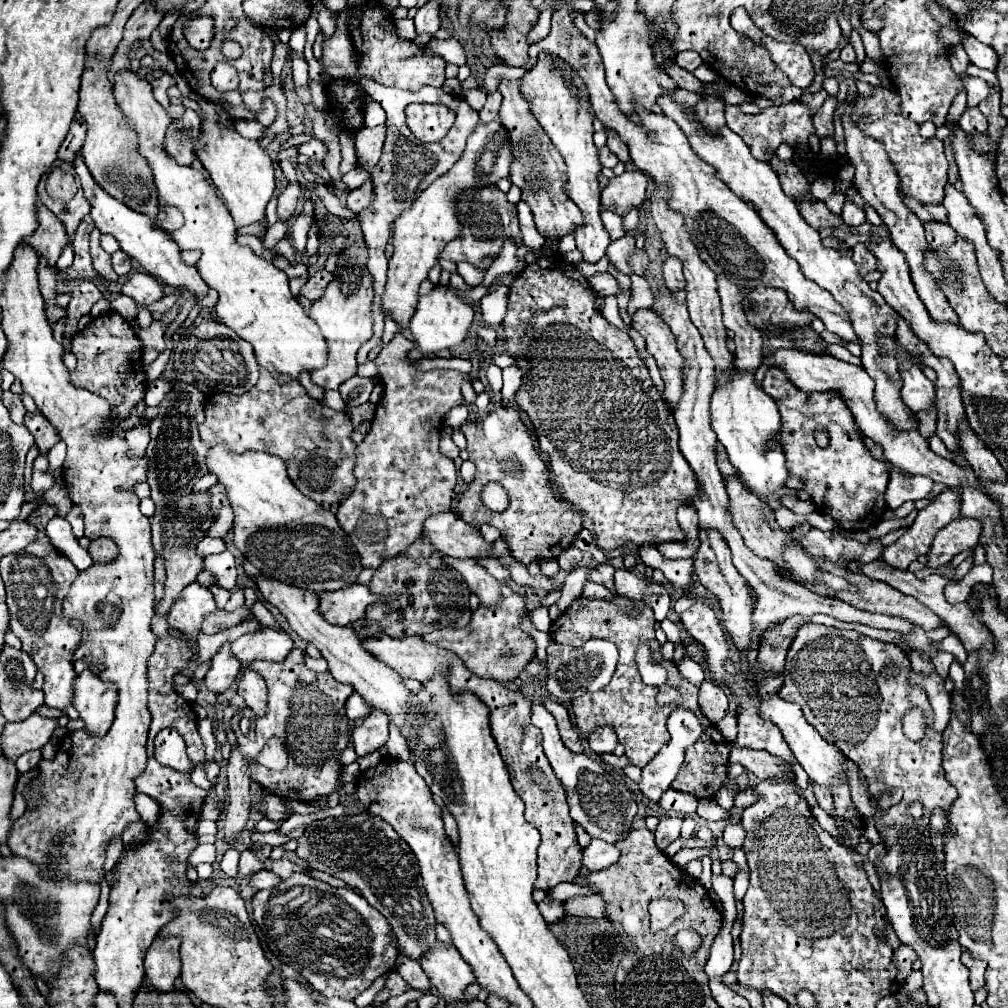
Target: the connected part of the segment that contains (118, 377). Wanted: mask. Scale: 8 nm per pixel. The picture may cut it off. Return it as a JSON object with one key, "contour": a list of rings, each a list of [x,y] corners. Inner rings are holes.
{"contour":[[[106,312],[94,318],[86,328],[74,334],[72,338],[72,352],[78,358],[78,366],[72,372],[72,384],[86,388],[104,400],[112,404],[112,420],[116,434],[130,444],[130,456],[144,456],[146,446],[150,442],[150,431],[147,426],[136,425],[132,429],[124,431],[119,426],[120,418],[128,418],[134,406],[144,398],[146,392],[146,372],[142,366],[142,342],[136,336],[130,322],[126,322],[118,312]],[[88,362],[94,362],[90,366]]]}

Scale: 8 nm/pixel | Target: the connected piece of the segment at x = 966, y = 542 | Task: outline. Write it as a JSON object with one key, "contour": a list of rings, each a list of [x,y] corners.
{"contour":[[[958,518],[950,522],[946,528],[942,528],[928,552],[928,562],[926,568],[940,568],[952,558],[964,550],[976,548],[978,538],[982,532],[980,520],[968,520],[968,518]]]}

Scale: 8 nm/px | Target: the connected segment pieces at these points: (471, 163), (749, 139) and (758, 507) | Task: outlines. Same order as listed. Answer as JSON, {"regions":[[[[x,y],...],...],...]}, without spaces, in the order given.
{"regions":[[[[494,120],[490,124],[478,124],[476,132],[468,138],[466,150],[462,158],[454,164],[450,172],[432,182],[416,202],[404,210],[394,222],[394,254],[388,264],[388,280],[382,296],[382,312],[392,318],[402,330],[408,328],[410,316],[416,312],[418,304],[418,286],[428,276],[428,270],[438,262],[438,254],[444,246],[454,240],[462,226],[456,214],[456,198],[466,188],[490,186],[498,184],[500,178],[508,176],[512,156],[510,156],[510,140],[506,128]]],[[[790,102],[790,104],[782,104],[782,106],[770,106],[766,110],[762,110],[760,114],[756,116],[748,116],[748,114],[742,114],[738,106],[726,106],[726,126],[730,130],[734,130],[738,136],[742,136],[742,140],[750,146],[752,154],[758,158],[758,160],[768,160],[776,148],[786,142],[790,146],[796,146],[796,144],[808,144],[808,136],[814,134],[814,124],[812,124],[812,118],[808,114],[808,106],[800,104],[800,102]]],[[[726,478],[728,484],[728,496],[730,496],[730,512],[736,528],[740,530],[744,544],[760,558],[772,560],[774,564],[780,564],[780,548],[784,548],[784,540],[788,540],[788,532],[784,532],[774,520],[768,520],[768,508],[762,504],[756,496],[752,496],[736,478]]]]}

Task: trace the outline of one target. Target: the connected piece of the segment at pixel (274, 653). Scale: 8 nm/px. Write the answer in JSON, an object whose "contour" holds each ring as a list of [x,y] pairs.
{"contour":[[[260,626],[256,632],[244,634],[232,644],[232,652],[242,662],[242,666],[254,660],[282,662],[290,650],[292,638],[288,636],[288,632],[270,626]]]}

